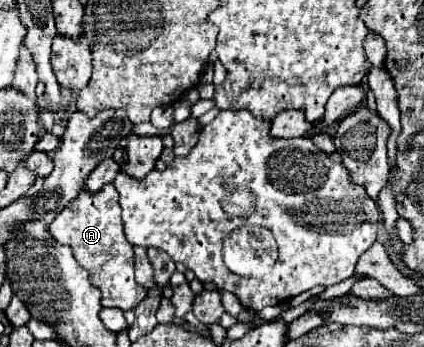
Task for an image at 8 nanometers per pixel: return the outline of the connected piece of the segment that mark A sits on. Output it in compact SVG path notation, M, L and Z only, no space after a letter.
M113 183L103 185L99 193L81 191L49 225L49 233L55 241L69 245L73 255L81 267L91 273L93 285L99 287L103 293L101 305L103 307L117 307L117 309L135 309L145 297L147 291L135 283L133 279L133 245L125 239L123 221L121 221L121 207L119 207L119 193Z

